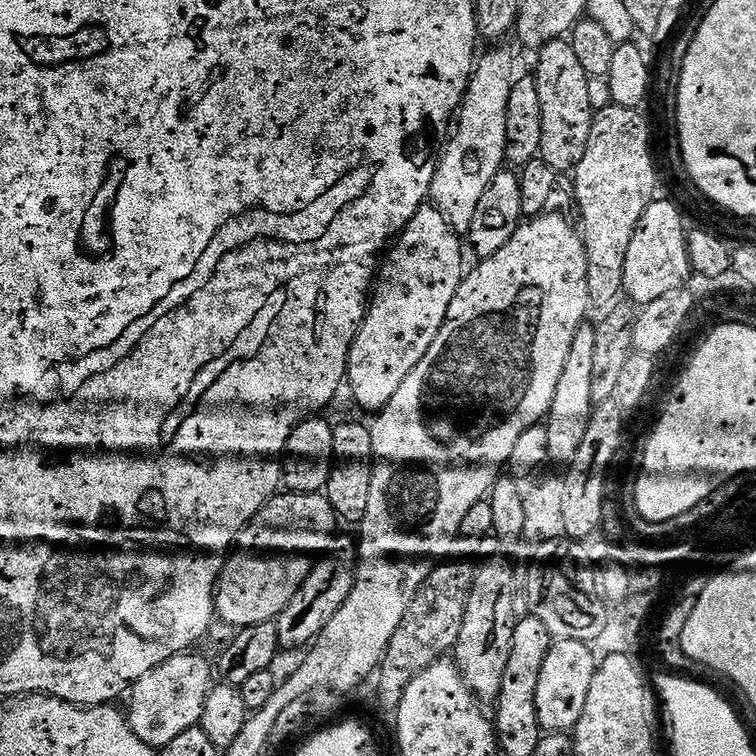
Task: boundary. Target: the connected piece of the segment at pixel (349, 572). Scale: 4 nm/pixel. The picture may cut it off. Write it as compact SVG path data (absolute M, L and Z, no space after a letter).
M346 542L336 551L331 551L315 563L299 592L277 618L278 645L283 651L309 647L349 597L358 560L355 543Z

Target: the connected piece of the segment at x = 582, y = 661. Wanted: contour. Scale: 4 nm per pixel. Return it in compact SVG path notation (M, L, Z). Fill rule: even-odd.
M557 639L553 641L552 647L550 647L547 653L546 660L544 660L544 665L542 665L535 692L537 717L543 731L547 733L567 733L575 729L576 724L582 716L582 712L584 712L588 692L590 692L590 686L592 686L598 665L598 658L594 656L592 649L593 647L587 642L570 639Z

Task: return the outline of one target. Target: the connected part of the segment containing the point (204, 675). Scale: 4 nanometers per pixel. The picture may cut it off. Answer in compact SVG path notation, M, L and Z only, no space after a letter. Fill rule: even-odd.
M196 652L180 653L155 667L132 685L127 718L133 732L155 750L165 748L177 736L197 727L202 720L207 698L214 687L213 665Z

